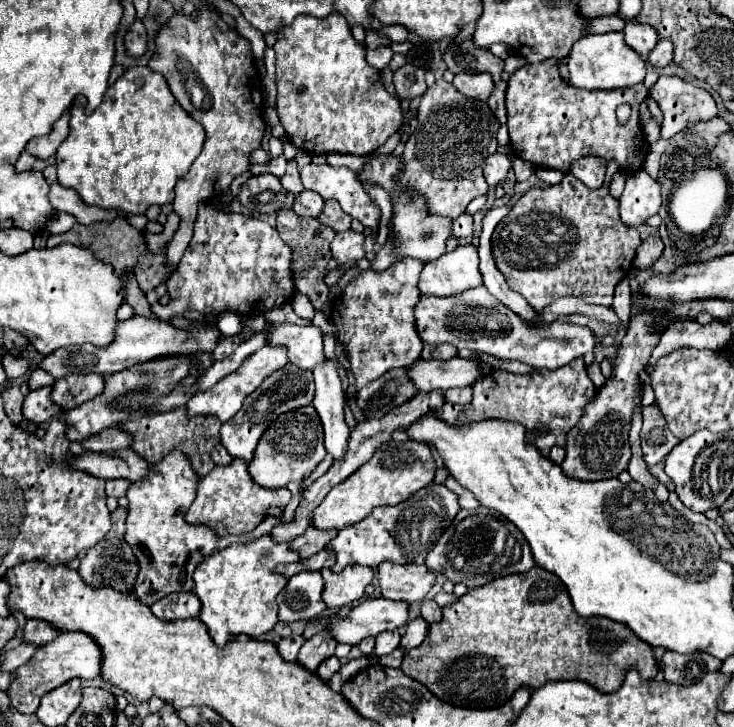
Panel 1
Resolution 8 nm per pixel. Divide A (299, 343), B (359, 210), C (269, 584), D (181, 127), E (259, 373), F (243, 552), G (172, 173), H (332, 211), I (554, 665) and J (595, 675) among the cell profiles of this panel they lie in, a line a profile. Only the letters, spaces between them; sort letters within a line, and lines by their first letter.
A
B
C F
D G
E
H
I J

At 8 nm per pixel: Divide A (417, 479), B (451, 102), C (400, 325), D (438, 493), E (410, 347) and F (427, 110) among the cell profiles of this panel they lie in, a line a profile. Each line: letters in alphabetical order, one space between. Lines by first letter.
A
B F
C E
D

